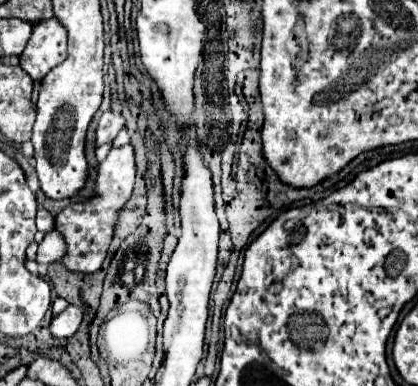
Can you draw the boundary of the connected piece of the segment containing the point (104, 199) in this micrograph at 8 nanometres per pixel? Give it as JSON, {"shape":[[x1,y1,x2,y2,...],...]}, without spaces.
{"shape":[[127,144,123,148,111,148,107,158,99,164,97,180,95,180,95,196,85,202,73,202,57,214,55,228,65,236,67,254,63,256,63,266,71,272,91,274,97,272,105,260,107,248,113,238,113,230,119,222,119,214,127,200,131,198,135,182,135,158,133,146]]}

